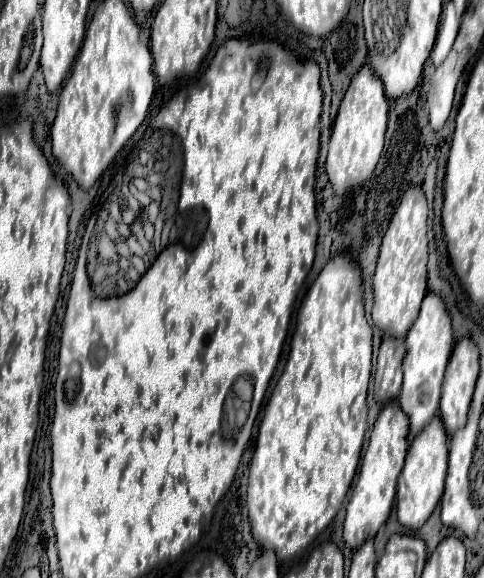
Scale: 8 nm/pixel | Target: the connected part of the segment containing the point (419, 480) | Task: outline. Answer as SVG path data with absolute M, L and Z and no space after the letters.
M434 417L412 441L404 469L398 477L398 487L396 487L396 513L398 521L404 527L410 529L420 529L434 507L438 505L442 491L444 491L444 477L446 477L446 467L448 467L448 435L446 429L440 421L440 417Z

